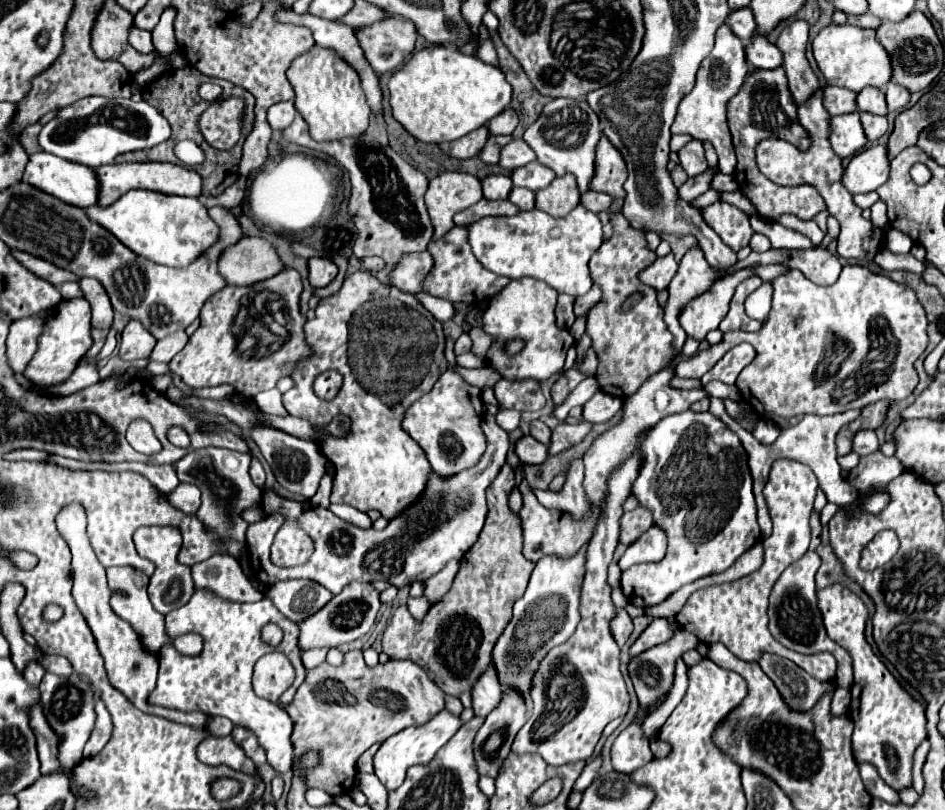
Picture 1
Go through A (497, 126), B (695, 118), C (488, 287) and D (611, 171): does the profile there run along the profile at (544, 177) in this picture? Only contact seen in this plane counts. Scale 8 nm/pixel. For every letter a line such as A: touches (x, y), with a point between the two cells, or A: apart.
A: apart
B: apart
C: apart
D: apart

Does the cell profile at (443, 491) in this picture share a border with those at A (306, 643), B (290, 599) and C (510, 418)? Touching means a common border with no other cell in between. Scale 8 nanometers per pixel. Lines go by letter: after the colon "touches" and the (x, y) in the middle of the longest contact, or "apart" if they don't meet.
A: touches (350, 582)
B: touches (305, 578)
C: touches (500, 425)

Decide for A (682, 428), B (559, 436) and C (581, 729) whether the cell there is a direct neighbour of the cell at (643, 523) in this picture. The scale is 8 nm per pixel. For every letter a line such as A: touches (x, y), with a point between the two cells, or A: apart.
A: touches (649, 513)
B: apart
C: touches (618, 528)

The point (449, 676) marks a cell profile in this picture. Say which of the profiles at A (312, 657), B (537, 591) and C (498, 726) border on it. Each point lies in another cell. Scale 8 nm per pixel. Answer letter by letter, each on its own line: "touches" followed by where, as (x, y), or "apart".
A: apart
B: touches (511, 612)
C: apart

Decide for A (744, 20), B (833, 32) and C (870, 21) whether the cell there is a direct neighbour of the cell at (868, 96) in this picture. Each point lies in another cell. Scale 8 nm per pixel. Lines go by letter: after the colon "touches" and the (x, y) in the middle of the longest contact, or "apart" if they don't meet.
A: apart
B: touches (870, 86)
C: apart

